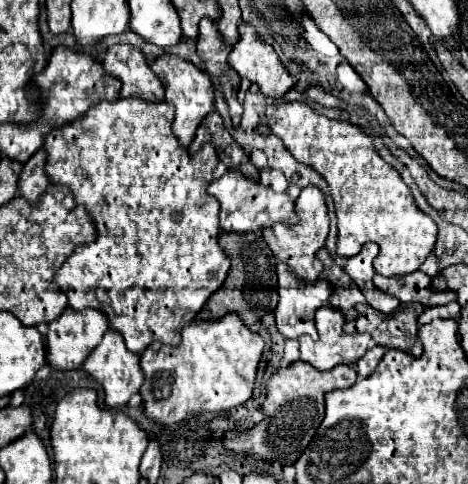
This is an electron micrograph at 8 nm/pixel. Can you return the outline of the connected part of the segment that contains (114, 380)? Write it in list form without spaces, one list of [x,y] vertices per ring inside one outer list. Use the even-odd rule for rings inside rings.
[[[107,331],[103,335],[103,341],[93,349],[93,355],[89,355],[89,359],[85,359],[83,369],[89,377],[93,377],[101,387],[103,387],[103,403],[107,409],[117,409],[127,405],[127,401],[139,393],[139,387],[143,383],[143,371],[139,367],[139,355],[131,353],[125,343],[123,337],[117,331]]]

